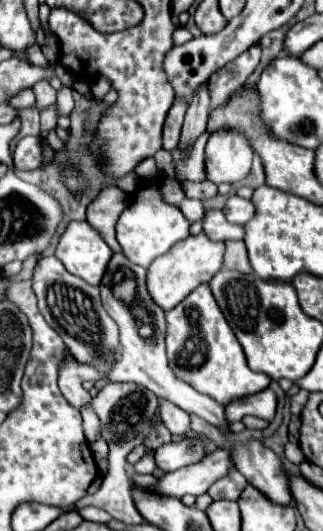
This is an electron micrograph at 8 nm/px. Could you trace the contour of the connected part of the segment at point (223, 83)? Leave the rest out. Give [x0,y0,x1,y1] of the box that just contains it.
[210,47,260,109]

